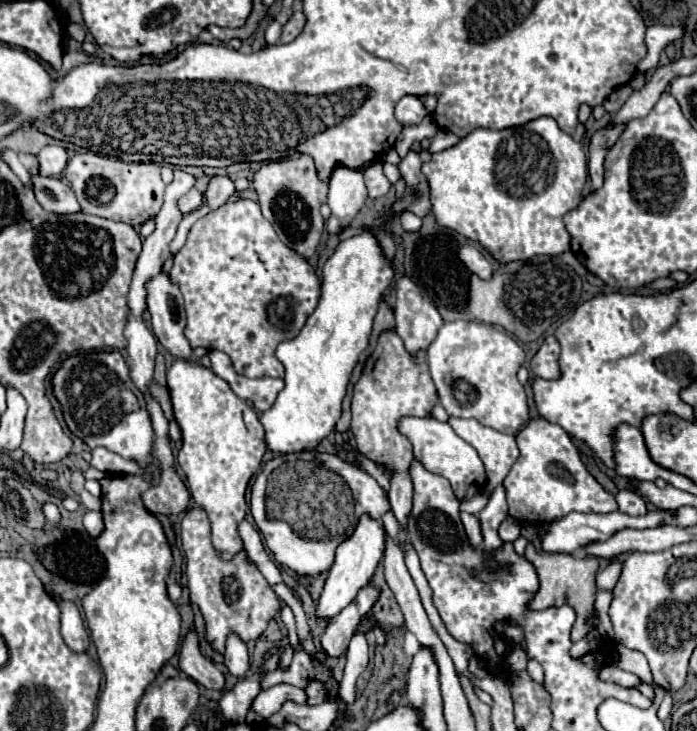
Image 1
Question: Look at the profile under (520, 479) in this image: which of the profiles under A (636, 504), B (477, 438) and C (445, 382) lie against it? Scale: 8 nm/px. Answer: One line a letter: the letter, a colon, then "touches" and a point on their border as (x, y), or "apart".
A: touches (616, 501)
B: touches (515, 460)
C: touches (521, 428)

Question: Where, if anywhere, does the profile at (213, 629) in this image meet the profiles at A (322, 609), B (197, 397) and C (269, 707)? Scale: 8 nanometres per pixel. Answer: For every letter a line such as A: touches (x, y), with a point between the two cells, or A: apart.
A: apart
B: touches (211, 537)
C: apart

